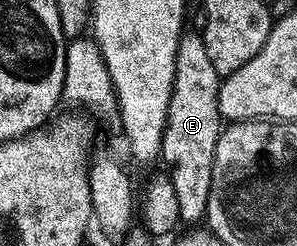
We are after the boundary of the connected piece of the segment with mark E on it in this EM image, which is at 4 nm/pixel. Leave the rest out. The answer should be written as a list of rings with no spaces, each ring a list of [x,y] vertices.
[[[185,34],[176,54],[176,77],[168,110],[168,125],[164,130],[161,149],[163,162],[168,162],[174,193],[178,193],[180,218],[185,224],[196,223],[208,213],[210,181],[214,169],[214,153],[220,140],[220,85],[222,77],[214,69],[199,34]]]

